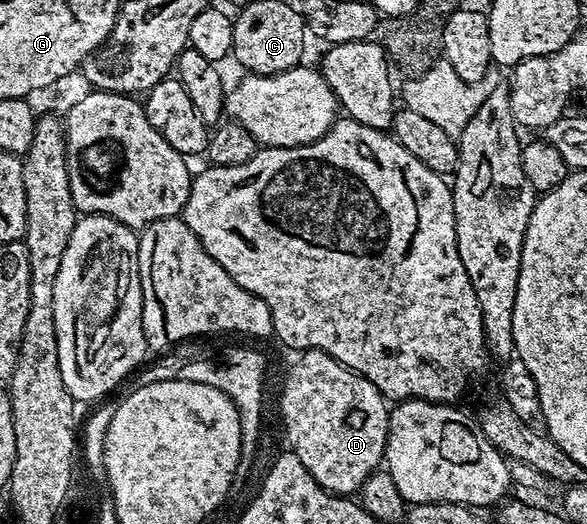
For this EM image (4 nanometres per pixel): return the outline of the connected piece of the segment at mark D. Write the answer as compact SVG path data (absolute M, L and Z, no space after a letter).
M305 351L288 371L284 388L280 391L280 415L284 418L284 431L288 434L287 446L306 465L310 477L322 489L333 495L352 497L359 492L366 477L377 474L384 461L386 437L388 436L389 404L376 386L348 367L342 366L334 357L321 351Z

